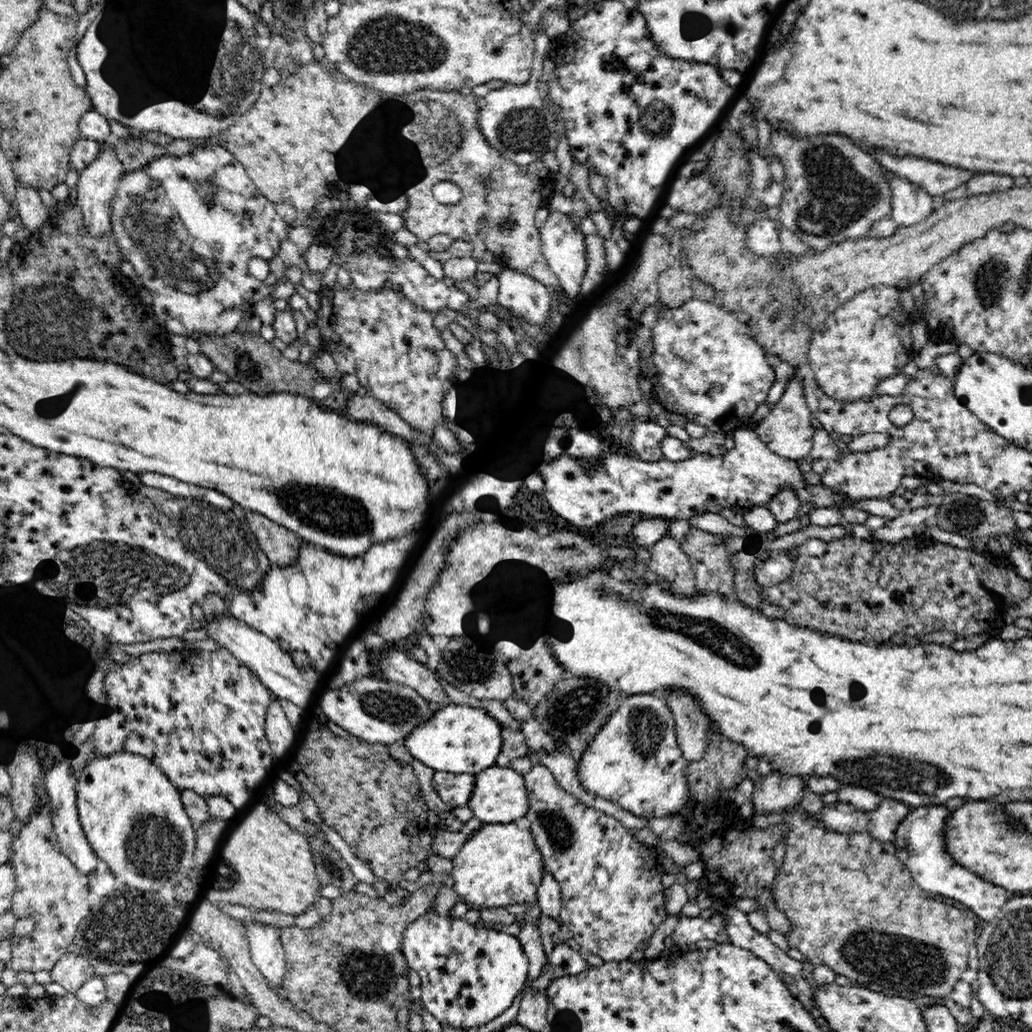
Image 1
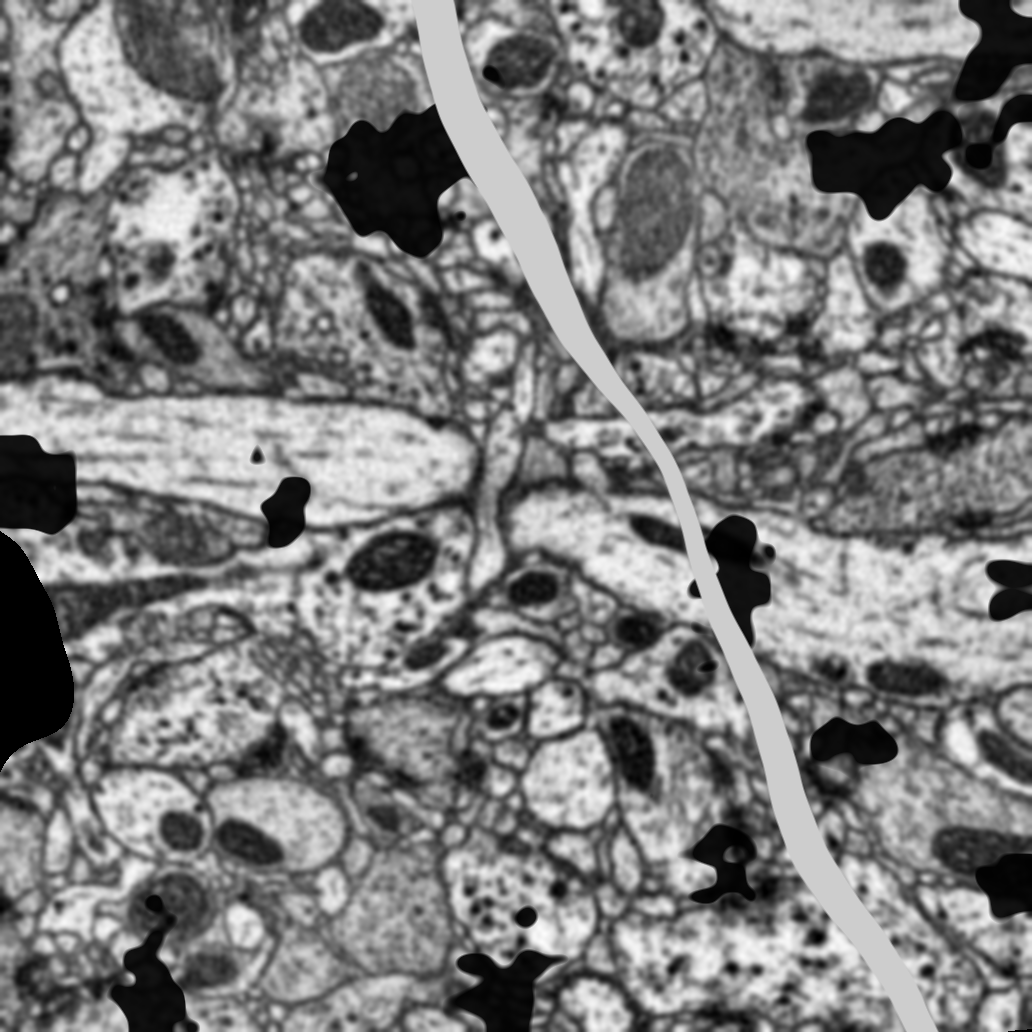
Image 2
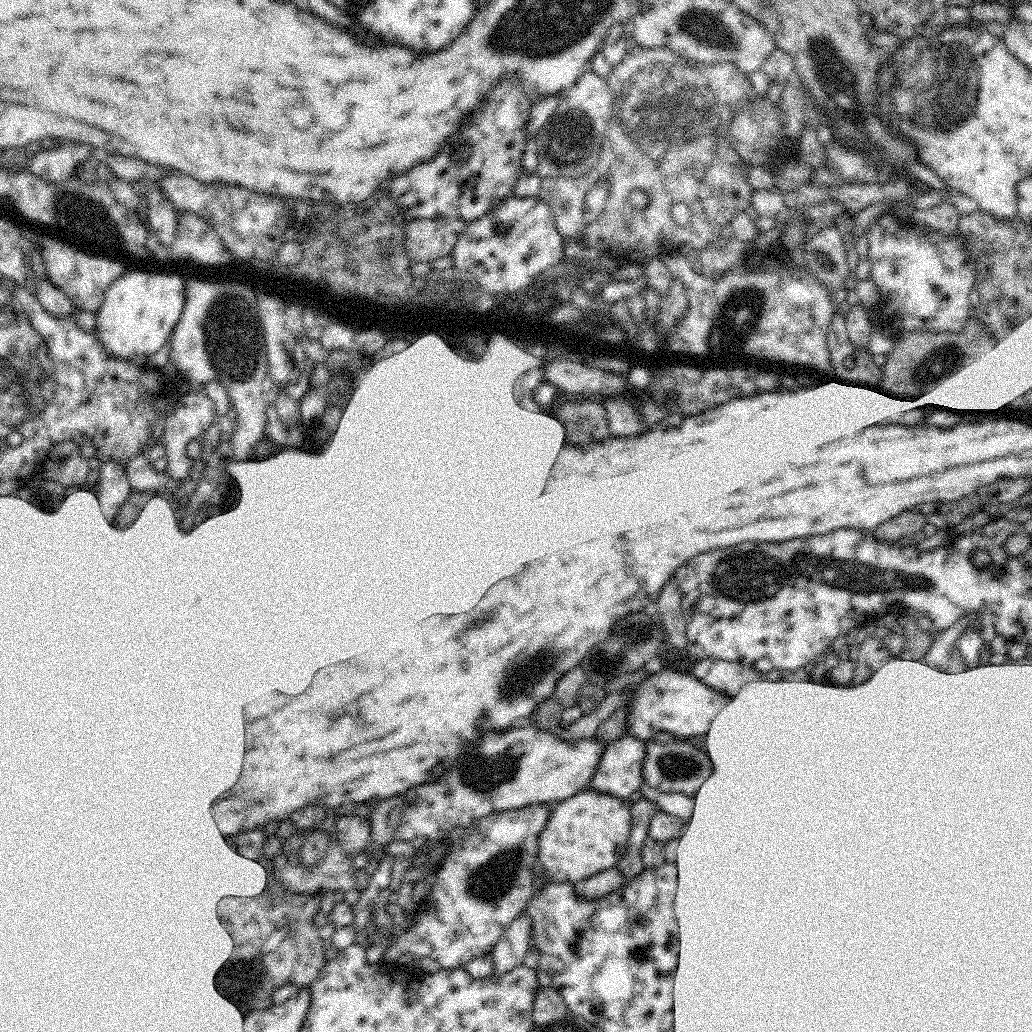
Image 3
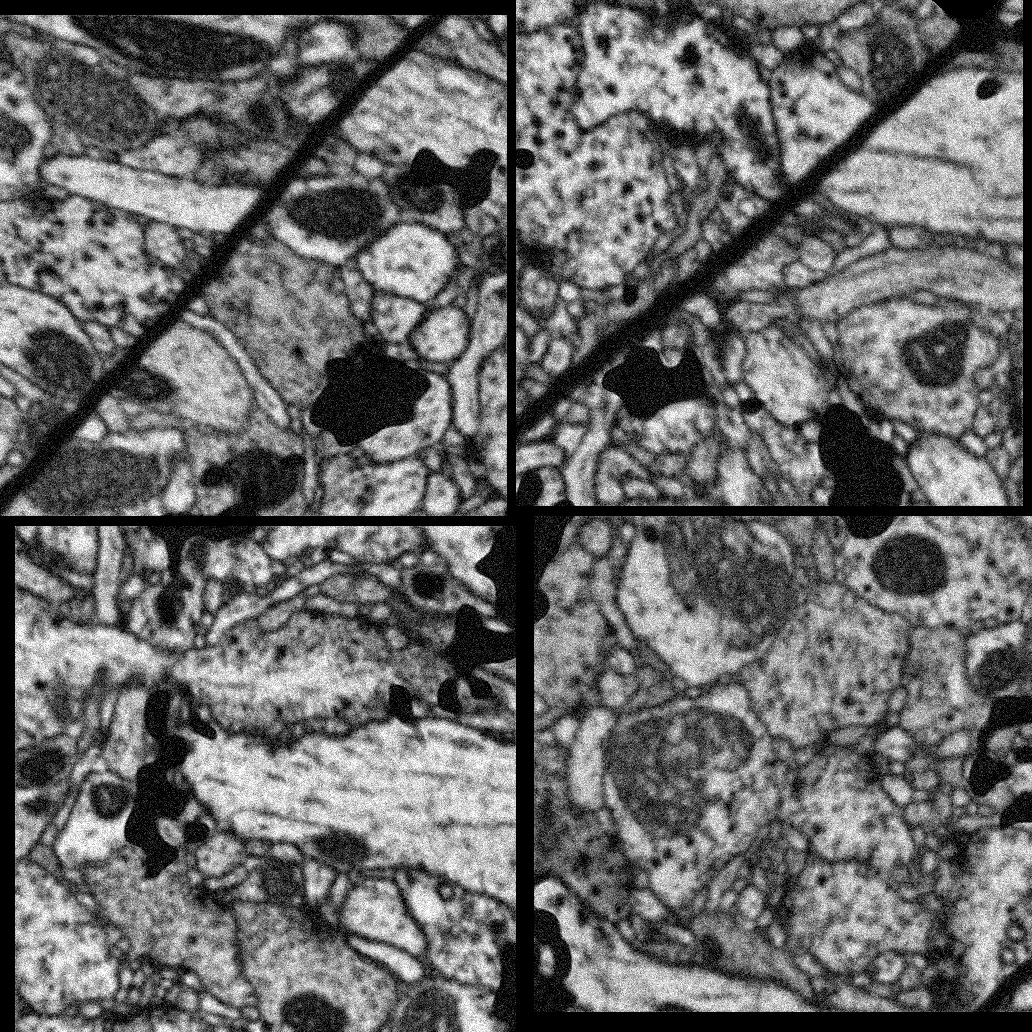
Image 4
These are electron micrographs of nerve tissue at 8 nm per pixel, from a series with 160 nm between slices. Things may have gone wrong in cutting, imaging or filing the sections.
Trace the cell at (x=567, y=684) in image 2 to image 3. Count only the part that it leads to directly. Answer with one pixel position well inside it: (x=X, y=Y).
(x=620, y=769)

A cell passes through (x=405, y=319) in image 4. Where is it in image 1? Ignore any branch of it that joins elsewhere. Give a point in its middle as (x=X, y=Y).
(x=455, y=790)

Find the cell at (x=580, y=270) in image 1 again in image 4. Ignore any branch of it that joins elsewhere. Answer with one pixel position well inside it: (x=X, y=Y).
(x=1026, y=780)

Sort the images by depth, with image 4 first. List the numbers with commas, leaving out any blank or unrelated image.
4, 1, 2, 3

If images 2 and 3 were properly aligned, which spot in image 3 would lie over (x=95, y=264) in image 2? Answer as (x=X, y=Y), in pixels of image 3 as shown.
(x=996, y=304)

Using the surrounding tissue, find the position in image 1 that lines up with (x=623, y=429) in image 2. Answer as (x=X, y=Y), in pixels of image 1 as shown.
(x=575, y=459)

